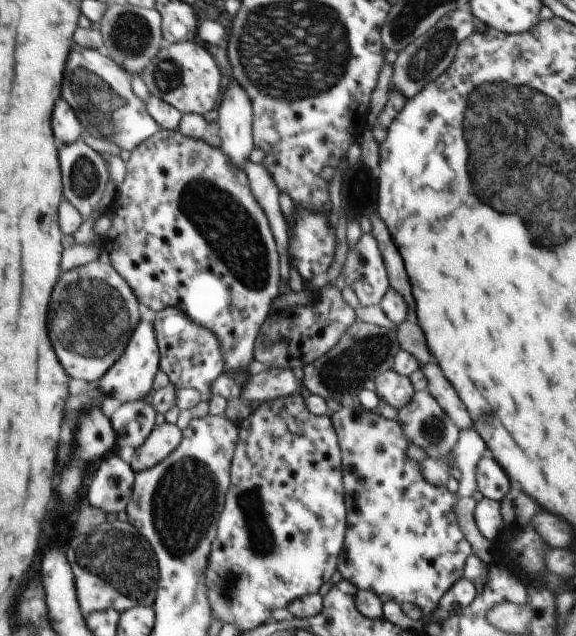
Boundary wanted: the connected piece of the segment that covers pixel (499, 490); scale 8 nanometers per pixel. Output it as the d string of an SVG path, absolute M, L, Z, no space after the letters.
M484 455L478 461L475 476L477 491L486 499L501 502L515 488L503 467L490 455Z

